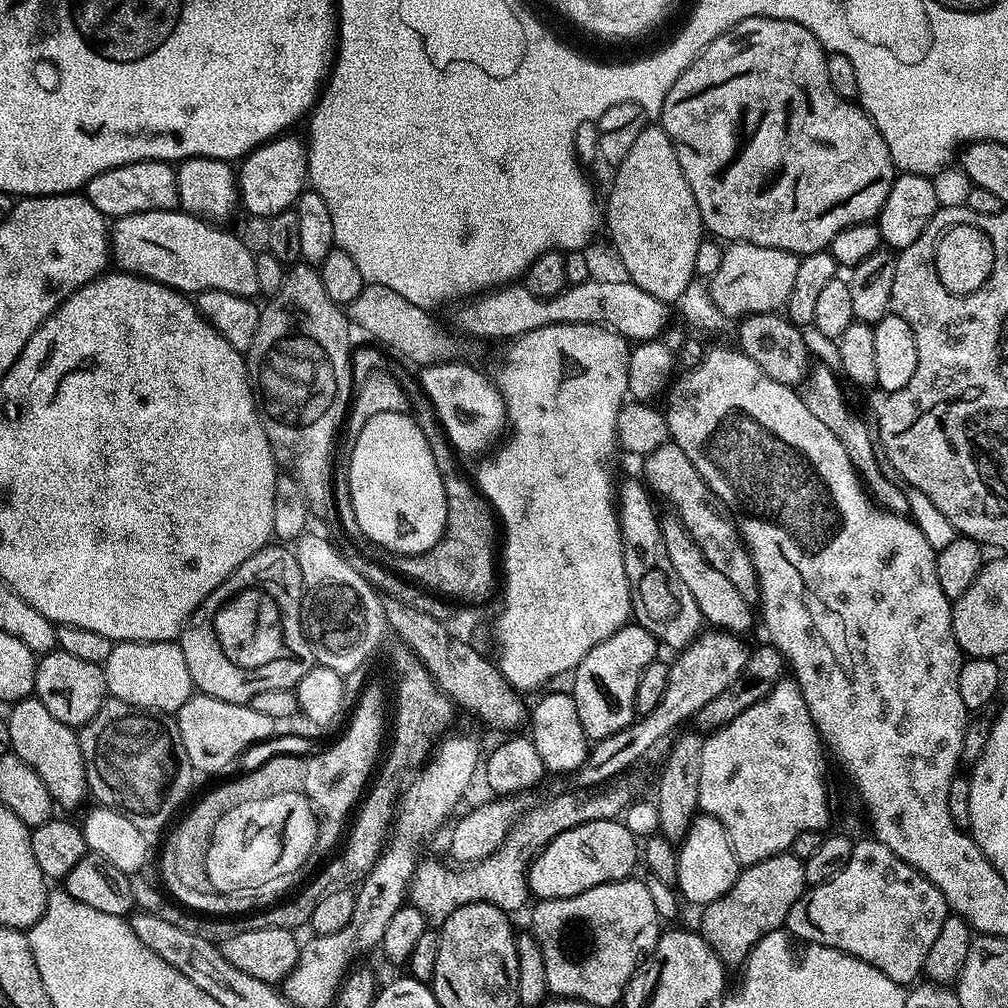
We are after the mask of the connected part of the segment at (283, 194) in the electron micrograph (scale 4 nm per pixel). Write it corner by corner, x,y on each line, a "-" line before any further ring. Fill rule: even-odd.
285,134
270,140
260,148
249,152
243,157
238,168
238,183
240,185
240,200
243,211
252,216
271,218
279,212
287,212
295,205
300,193
305,191
308,178
308,154
303,143
300,144

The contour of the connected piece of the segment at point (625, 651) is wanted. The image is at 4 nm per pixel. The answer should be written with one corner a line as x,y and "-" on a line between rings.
629,622
610,634
610,638
598,642
598,646
594,646
574,669
570,695
578,706
578,719
582,721
582,730
588,735
589,741
604,740
610,734
618,734
618,730
630,726
637,719
638,686
646,666
657,659
656,648
656,637
642,625

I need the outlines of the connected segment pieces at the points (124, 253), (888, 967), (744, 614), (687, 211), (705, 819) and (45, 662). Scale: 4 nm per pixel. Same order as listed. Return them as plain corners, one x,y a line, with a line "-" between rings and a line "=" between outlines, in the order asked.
183,210
121,216
110,224
110,256
119,271
157,280
185,294
226,290
226,294
255,297
260,291
256,256
224,228
=
867,838
857,839
852,846
850,862
830,882
822,882
805,887
803,894
790,906
786,928
793,937
796,936
808,944
821,944
827,948
837,948
886,974
895,984
908,986
912,979
924,971
926,954
942,930
942,922
950,909
944,896
924,875
914,870
905,860
900,860
881,840
=
666,514
660,516
660,529
662,530
662,542
666,542
666,555
670,557
670,563
678,573
678,578
686,585
686,590
694,594
694,602
698,602
698,610
704,616
705,621
713,629
725,630
733,634
744,634
744,631
752,624
753,605
730,582
730,578
725,578
702,554
698,542
686,530
686,526
675,514
=
646,126
642,134
638,134
634,146
630,146
630,154
626,154
626,158
615,165
616,177
608,192
608,208
606,204
606,228
608,224
608,236
617,254
624,259
627,279
646,290
646,294
654,294
654,298
676,302
686,286
694,281
694,257
698,254
700,241
705,239
706,229
700,217
698,202
694,202
690,182
686,182
682,174
672,139
664,133
663,127
655,127
=
703,814
697,815
688,828
688,833
680,841
676,861
678,862
678,878
675,887
683,899
685,896
690,903
697,906
722,898
722,894
726,894
726,890
734,886
734,882
742,871
742,866
736,860
734,850
730,846
730,838
722,822
718,822
718,818
=
59,650
45,652
37,659
34,696
42,702
42,706
46,706
46,710
50,710
50,714
54,714
54,718
58,718
58,722
77,730
89,724
98,714
100,707
104,705
104,701
109,699
104,669
101,665
85,662
83,658
74,658
74,654
66,654

